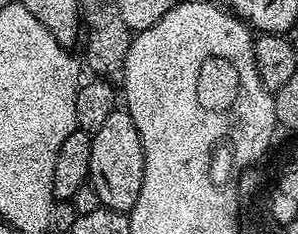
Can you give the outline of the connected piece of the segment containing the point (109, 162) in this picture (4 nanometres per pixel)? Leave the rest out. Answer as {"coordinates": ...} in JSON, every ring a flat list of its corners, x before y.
{"coordinates":[[116,107,107,121,91,136,92,163,89,184,100,195,103,206,129,214,136,199,140,199,140,187,144,183,144,147,140,143,140,131,132,123,132,115,125,108]]}

